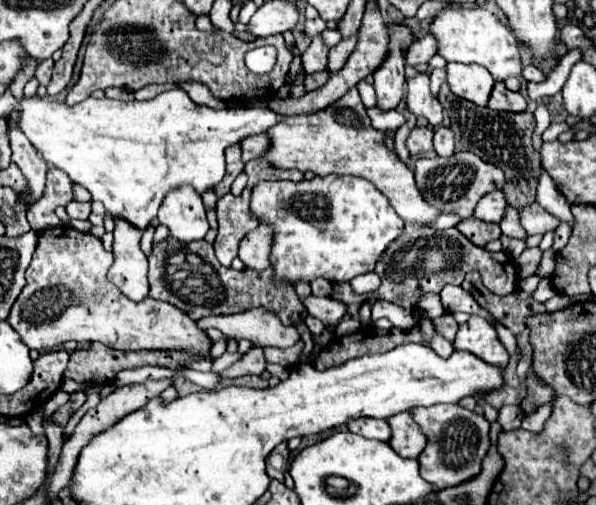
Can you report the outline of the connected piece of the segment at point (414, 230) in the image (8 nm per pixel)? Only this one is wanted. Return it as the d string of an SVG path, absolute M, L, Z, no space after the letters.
M406 225L400 237L388 245L388 249L382 253L380 261L376 263L376 273L382 279L382 285L374 293L356 295L348 283L336 283L332 299L340 299L348 305L348 313L358 313L360 305L370 299L386 299L390 303L396 303L404 309L418 311L418 303L426 293L440 293L444 285L462 285L464 275L468 271L478 271L482 275L484 287L488 287L496 295L510 295L516 289L518 273L512 261L504 263L498 259L498 255L476 247L472 241L468 241L458 229L444 229L436 231L426 225Z

